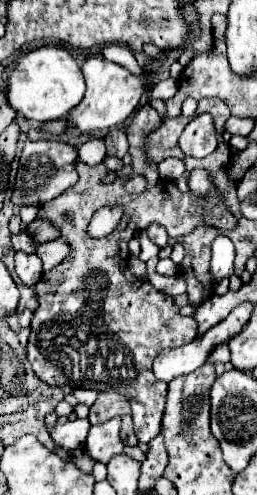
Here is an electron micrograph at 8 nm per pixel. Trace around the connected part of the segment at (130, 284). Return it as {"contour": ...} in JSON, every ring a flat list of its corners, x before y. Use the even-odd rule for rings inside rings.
{"contour":[[145,104,137,116,127,126,127,138,129,138,129,152,133,158,133,174,129,176,115,176,111,184,103,184,103,178,109,176,109,170,105,164,87,166,83,162,77,162,79,180,75,186,67,188,61,196,55,200,43,204,39,208,39,218,47,218,61,234,61,238,67,240,71,246,71,254,53,270,43,272,41,280,35,284,39,306,33,312,31,320,31,334,27,342,27,358,33,366,33,372,39,380,43,380,49,386,73,386,73,388,91,388,91,390,115,390,125,394,127,398,139,400,143,404,143,410,139,414,139,422,135,424,135,434,139,442,149,442,153,436,161,430,161,416,165,408,167,398,167,384,157,380,153,376,151,364,159,356,161,350,177,346,177,340,193,342,197,336,197,330,193,328,193,320,179,314,179,308,173,304,171,296,155,290,149,282,135,278,125,264,127,256,127,242,133,238,135,228,147,228,151,222,163,224,167,228,167,234,171,238,185,236,199,226,203,221,217,226,221,230,231,230,235,226,235,217,227,212,225,205,218,198,212,198,212,191,201,197,193,197,188,193,179,192,179,188,173,182,161,180,157,172,157,164,147,160,147,138,153,130,157,130,161,124,161,118,157,110,153,110,149,104],[143,176,147,180,147,190,141,194,131,194,125,190,125,182,129,178],[103,206,121,206,123,218,115,226,115,230,103,238,91,238,87,234,87,226,93,218,93,214]]}

